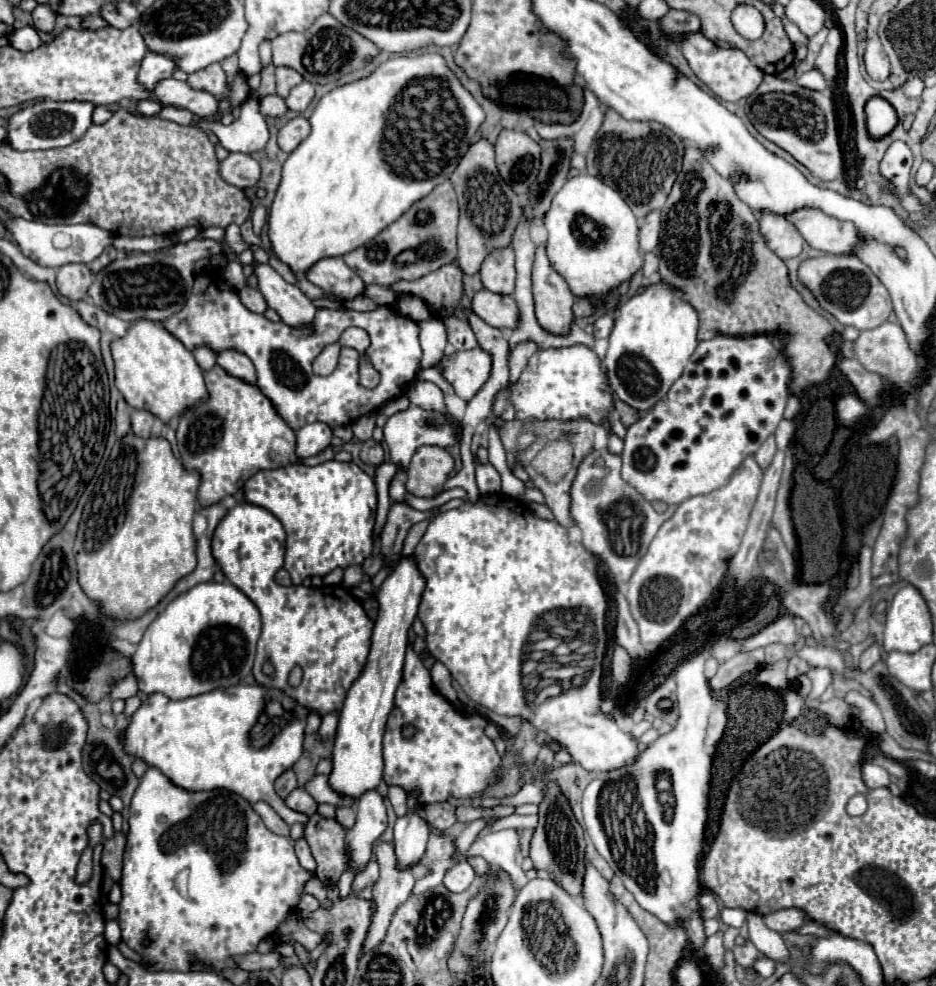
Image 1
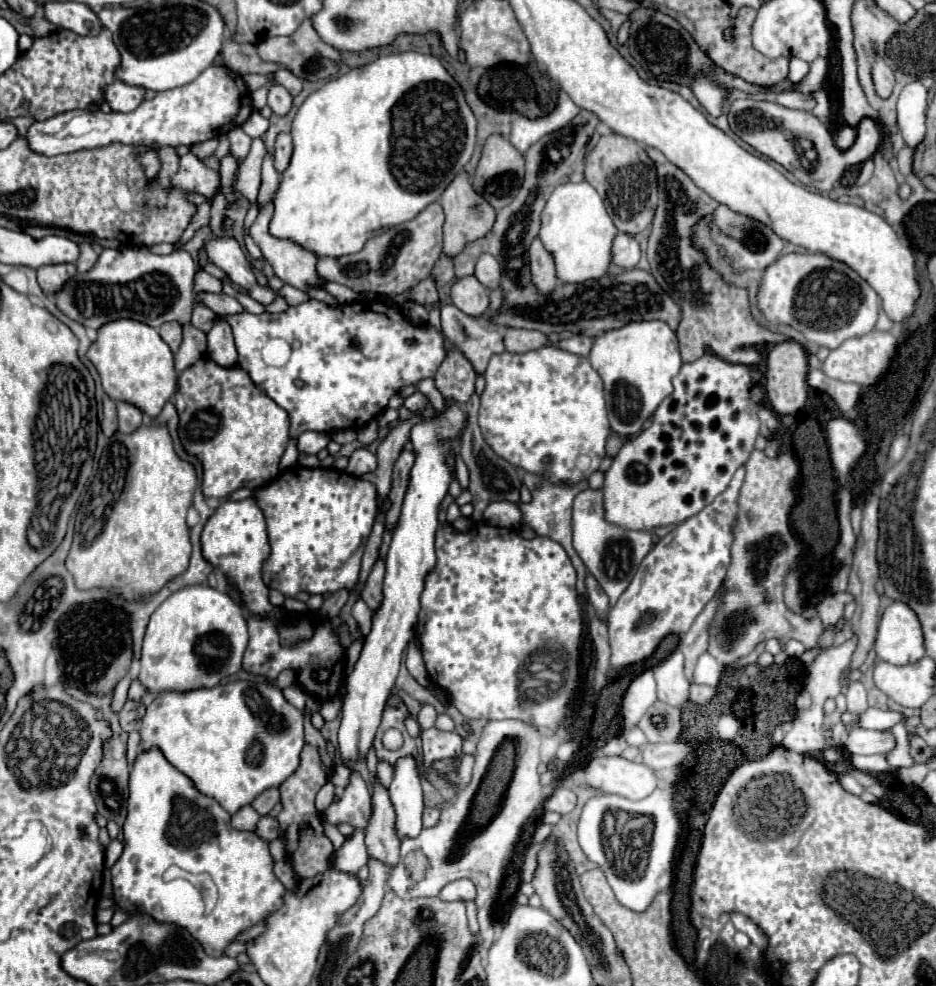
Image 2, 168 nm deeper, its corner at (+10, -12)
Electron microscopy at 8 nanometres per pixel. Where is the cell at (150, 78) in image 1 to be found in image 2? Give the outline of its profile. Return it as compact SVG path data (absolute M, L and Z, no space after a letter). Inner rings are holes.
M113 81L103 89L103 99L115 113L129 113L137 109L143 101L145 89L135 89L135 85L123 85L121 81Z

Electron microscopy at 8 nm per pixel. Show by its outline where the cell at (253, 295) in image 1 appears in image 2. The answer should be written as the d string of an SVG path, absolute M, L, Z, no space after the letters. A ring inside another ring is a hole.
M199 291L195 293L195 303L201 303L205 307L209 307L215 315L219 317L225 317L225 315L235 315L235 313L243 313L245 309L241 307L241 303L225 293L205 293L205 291Z

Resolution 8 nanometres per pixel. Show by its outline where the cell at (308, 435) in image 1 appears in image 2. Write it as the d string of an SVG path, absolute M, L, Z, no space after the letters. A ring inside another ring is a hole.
M305 431L299 435L299 451L303 453L319 453L321 449L327 447L327 443L331 441L329 433L317 433L317 431Z

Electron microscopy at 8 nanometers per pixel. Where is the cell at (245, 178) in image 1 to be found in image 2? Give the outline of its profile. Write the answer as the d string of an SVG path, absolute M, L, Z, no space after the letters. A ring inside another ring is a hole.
M187 153L179 159L179 171L171 177L171 187L211 197L219 187L219 173L205 167L193 153Z

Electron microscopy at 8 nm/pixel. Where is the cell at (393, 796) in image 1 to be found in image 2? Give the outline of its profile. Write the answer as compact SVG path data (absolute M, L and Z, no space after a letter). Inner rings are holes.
M387 761L377 763L377 775L385 787L389 787L389 783L391 783L391 773L393 773L393 767Z

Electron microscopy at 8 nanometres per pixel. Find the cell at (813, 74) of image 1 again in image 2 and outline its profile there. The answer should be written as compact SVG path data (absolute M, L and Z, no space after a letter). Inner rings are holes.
M783 91L783 93L779 93L775 103L783 105L783 107L791 107L791 109L809 109L809 111L815 107L815 101L811 101L809 97L803 97L797 91Z

